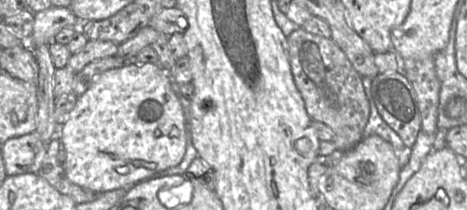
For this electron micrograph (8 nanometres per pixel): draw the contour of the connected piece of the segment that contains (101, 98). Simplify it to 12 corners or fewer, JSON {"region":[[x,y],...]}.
{"region":[[159,63],[104,71],[59,126],[74,184],[155,179],[186,152]]}

